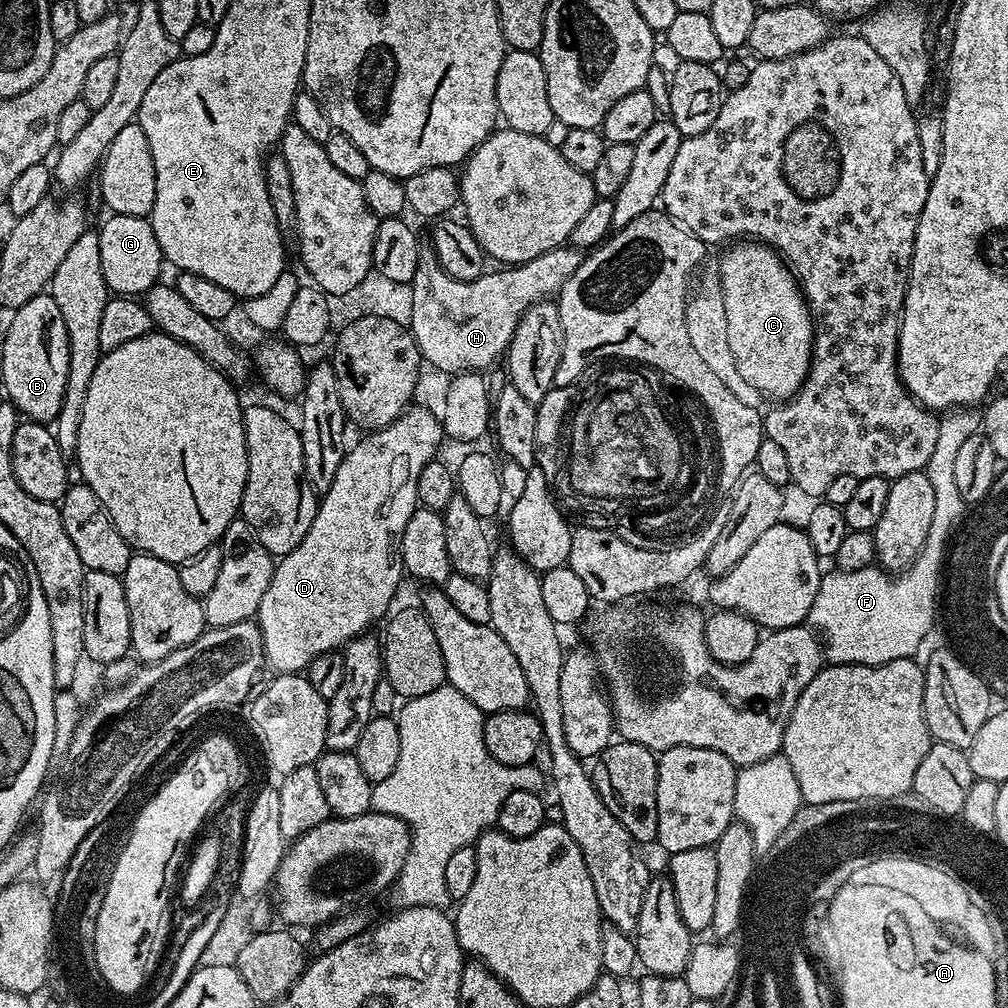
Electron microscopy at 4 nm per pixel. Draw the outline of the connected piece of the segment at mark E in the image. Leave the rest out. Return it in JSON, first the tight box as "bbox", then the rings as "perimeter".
{"bbox":[135,84,288,298],"perimeter":[[[151,84],[135,123],[140,124],[153,158],[156,193],[150,221],[163,259],[181,272],[200,275],[237,298],[266,294],[286,270],[285,237],[278,230],[270,194],[266,194],[264,162],[288,128],[285,120],[204,120],[192,112],[160,112],[160,88]]]}

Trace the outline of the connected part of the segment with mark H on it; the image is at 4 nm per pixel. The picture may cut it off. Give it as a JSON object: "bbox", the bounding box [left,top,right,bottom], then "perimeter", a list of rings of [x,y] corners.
{"bbox":[410,243,585,374],"perimeter":[[[421,243],[418,267],[414,270],[414,278],[410,285],[410,295],[413,300],[410,331],[416,339],[422,359],[433,363],[438,370],[451,374],[483,373],[484,368],[490,367],[499,356],[501,359],[507,353],[508,344],[514,338],[514,330],[522,314],[526,314],[528,307],[555,297],[560,287],[572,277],[574,270],[578,270],[584,257],[585,253],[581,249],[561,246],[525,264],[504,266],[499,269],[501,272],[489,271],[487,275],[479,276],[477,280],[459,280],[450,278],[450,274],[442,270],[431,243]]]}

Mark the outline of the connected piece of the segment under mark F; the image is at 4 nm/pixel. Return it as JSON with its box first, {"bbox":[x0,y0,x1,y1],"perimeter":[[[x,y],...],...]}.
{"bbox":[807,410,982,664],"perimeter":[[[952,410],[945,416],[948,417],[940,420],[938,443],[934,445],[934,454],[930,454],[926,469],[930,486],[934,486],[934,522],[930,522],[930,534],[926,534],[926,542],[916,559],[895,574],[873,566],[849,572],[825,571],[821,575],[818,594],[814,594],[814,606],[810,606],[807,623],[818,633],[828,664],[885,664],[915,657],[920,643],[927,638],[936,620],[936,595],[942,592],[942,569],[946,564],[946,553],[960,521],[966,515],[966,502],[954,479],[954,462],[966,438],[977,435],[982,428],[982,416],[976,410]]]}

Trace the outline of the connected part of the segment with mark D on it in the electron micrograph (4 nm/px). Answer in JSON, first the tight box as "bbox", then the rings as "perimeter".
{"bbox":[255,406,445,673],"perimeter":[[[412,406],[405,410],[390,426],[377,428],[361,436],[364,437],[353,448],[351,445],[345,451],[344,460],[338,466],[338,474],[334,474],[334,482],[330,482],[330,490],[319,497],[314,522],[310,526],[310,530],[306,530],[306,538],[302,538],[302,542],[298,542],[298,546],[294,546],[294,550],[290,550],[290,554],[279,557],[278,563],[272,569],[270,586],[266,586],[266,594],[262,594],[262,602],[260,603],[260,609],[256,611],[255,619],[259,623],[260,633],[262,634],[264,659],[267,667],[269,669],[273,668],[271,670],[273,673],[303,673],[308,664],[314,662],[314,658],[318,658],[323,652],[335,652],[343,649],[344,645],[350,643],[351,640],[355,640],[357,636],[365,635],[371,629],[368,627],[375,620],[381,619],[380,621],[383,621],[389,615],[390,609],[393,607],[392,599],[395,598],[396,591],[400,588],[400,579],[405,579],[404,564],[400,561],[402,530],[406,530],[406,522],[410,522],[410,514],[414,514],[414,510],[418,506],[416,499],[418,474],[422,474],[422,466],[426,466],[432,460],[437,459],[439,452],[436,451],[439,450],[440,443],[445,443],[444,425],[441,417],[434,415],[430,410]]]}

